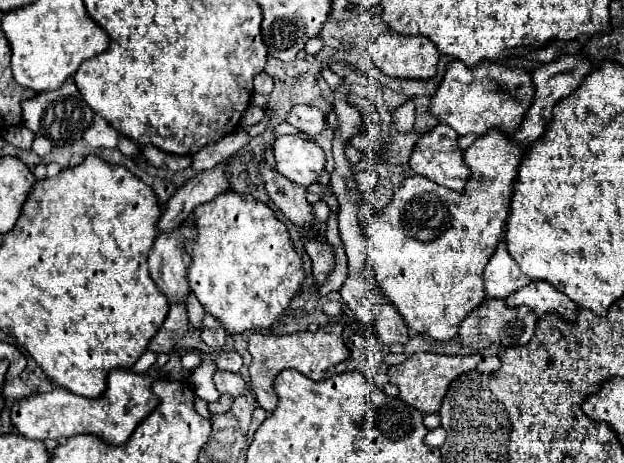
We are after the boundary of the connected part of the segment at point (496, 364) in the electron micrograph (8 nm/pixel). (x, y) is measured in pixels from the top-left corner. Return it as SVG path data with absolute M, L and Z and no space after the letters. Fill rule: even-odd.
M417 353L417 355L411 355L407 361L403 361L401 365L393 367L391 373L389 373L389 381L399 387L399 397L405 403L413 405L415 409L419 409L421 413L427 415L427 413L437 413L439 411L447 389L457 375L467 373L471 369L477 369L477 371L483 371L483 373L495 373L495 371L499 371L499 367L501 367L501 361L499 361L497 353L493 353L493 355L481 353L481 355L467 355L467 357Z

